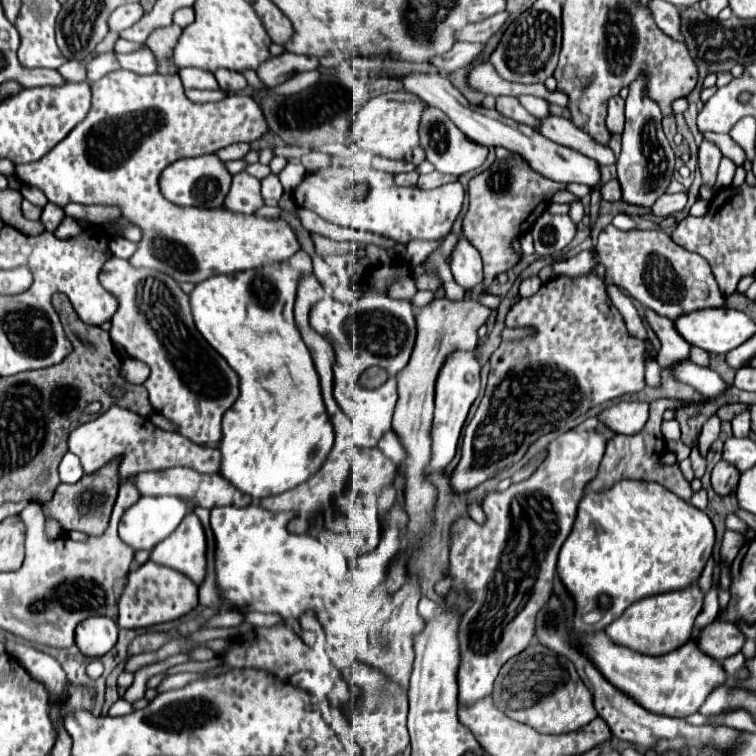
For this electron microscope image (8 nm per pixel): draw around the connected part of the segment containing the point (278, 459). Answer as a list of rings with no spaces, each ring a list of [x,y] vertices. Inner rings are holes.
[[[299,249],[285,265],[267,265],[235,275],[215,275],[195,285],[189,295],[197,331],[239,375],[239,399],[223,415],[219,473],[227,481],[231,481],[239,491],[251,495],[253,499],[279,495],[283,491],[293,489],[295,485],[301,485],[303,481],[307,481],[307,477],[315,475],[317,469],[323,467],[323,461],[327,459],[333,447],[335,435],[321,397],[319,375],[293,317],[297,281],[303,273],[311,271],[311,257],[303,249]]]

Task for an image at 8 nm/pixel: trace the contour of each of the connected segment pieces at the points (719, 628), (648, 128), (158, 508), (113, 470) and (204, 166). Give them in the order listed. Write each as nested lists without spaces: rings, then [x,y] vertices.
[[[713,621],[699,633],[701,651],[715,657],[717,661],[725,661],[727,657],[739,653],[745,641],[747,637],[741,633],[741,629],[727,621]]]
[[[645,73],[639,75],[629,85],[629,97],[627,97],[627,107],[625,107],[627,121],[625,121],[625,131],[623,131],[623,149],[615,165],[617,165],[617,179],[623,189],[623,201],[651,207],[665,193],[665,187],[671,181],[675,155],[661,127],[661,117],[663,117],[661,109],[655,101],[651,101],[645,95],[645,87],[647,87]]]
[[[141,497],[135,505],[131,505],[127,509],[127,513],[121,517],[119,523],[119,537],[133,547],[135,551],[139,549],[147,549],[151,551],[159,541],[163,541],[165,537],[169,537],[177,525],[181,523],[181,519],[189,513],[189,505],[179,499],[179,497]]]
[[[115,457],[105,467],[101,467],[95,475],[85,475],[81,481],[67,485],[61,483],[47,505],[47,511],[51,517],[55,517],[65,531],[83,531],[87,535],[101,535],[107,529],[109,515],[113,509],[113,503],[117,499],[119,489],[119,463],[121,457]]]
[[[201,155],[195,159],[179,159],[171,163],[159,179],[161,193],[167,201],[179,207],[201,207],[201,209],[215,209],[223,205],[223,199],[231,185],[231,175],[227,173],[223,161],[215,155]]]

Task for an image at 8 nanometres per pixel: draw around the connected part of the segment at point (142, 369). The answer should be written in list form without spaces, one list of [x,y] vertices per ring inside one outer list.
[[[123,359],[121,373],[127,377],[129,383],[140,385],[149,377],[149,367],[137,359]]]

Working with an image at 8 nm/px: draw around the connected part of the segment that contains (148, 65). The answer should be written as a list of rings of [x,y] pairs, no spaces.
[[[141,47],[139,51],[133,51],[133,53],[127,53],[127,55],[115,53],[115,57],[117,57],[121,69],[127,69],[127,71],[133,71],[133,73],[139,73],[139,75],[157,73],[157,69],[159,69],[159,61],[155,59],[155,55],[149,47]]]

